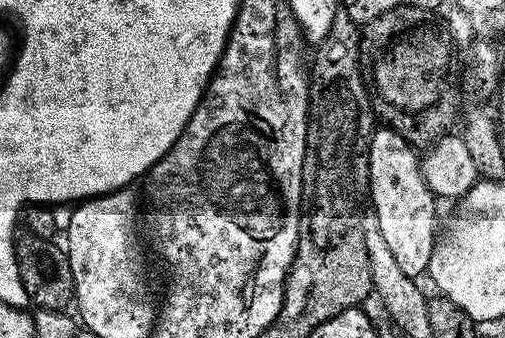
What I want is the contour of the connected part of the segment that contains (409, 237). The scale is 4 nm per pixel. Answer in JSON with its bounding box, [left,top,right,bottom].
[368,128,435,279]

